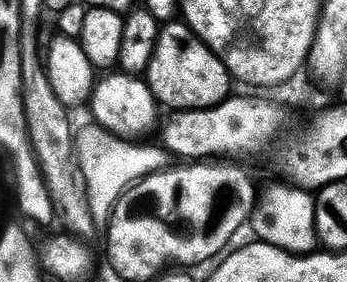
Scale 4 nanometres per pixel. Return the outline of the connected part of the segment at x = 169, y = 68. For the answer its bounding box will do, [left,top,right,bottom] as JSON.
[146,19,234,111]

